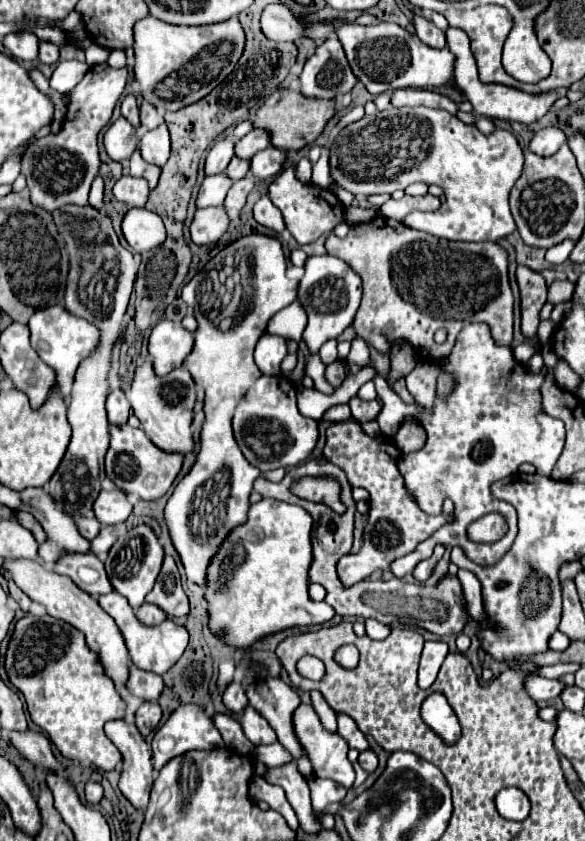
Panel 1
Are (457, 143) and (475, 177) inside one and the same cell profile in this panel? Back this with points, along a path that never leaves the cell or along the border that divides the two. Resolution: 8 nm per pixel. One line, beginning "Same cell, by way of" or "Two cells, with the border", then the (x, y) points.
Same cell, by way of (463, 160)

